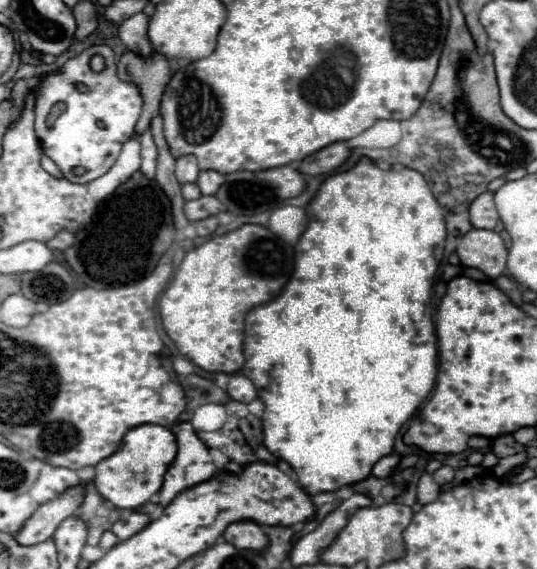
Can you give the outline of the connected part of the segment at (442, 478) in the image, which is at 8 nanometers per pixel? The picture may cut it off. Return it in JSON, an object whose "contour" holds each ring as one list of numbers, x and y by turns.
{"contour":[[443,465,443,467,439,467,431,477,433,477,433,481,435,481,437,485,447,485,447,483,453,483,453,479,455,479,455,469,451,469,449,465]]}

